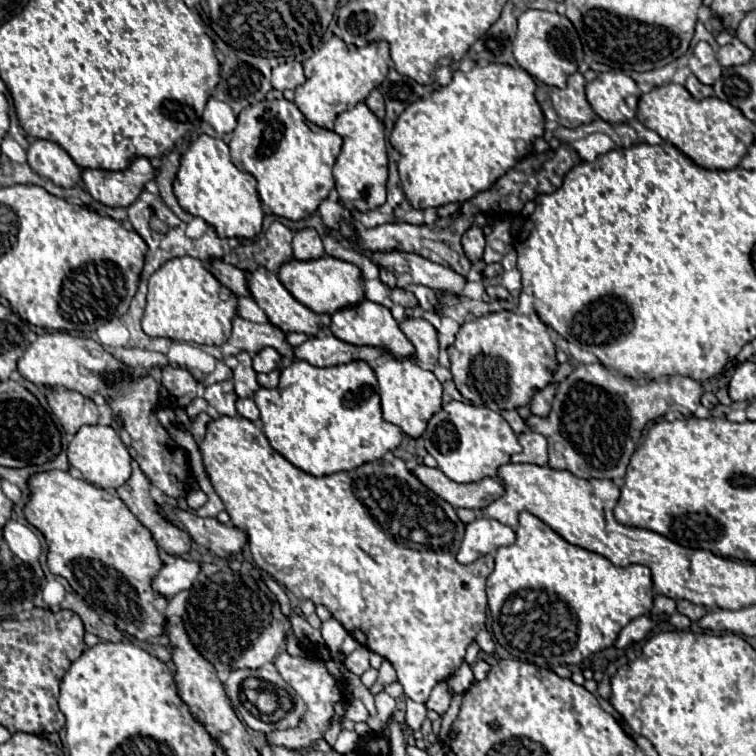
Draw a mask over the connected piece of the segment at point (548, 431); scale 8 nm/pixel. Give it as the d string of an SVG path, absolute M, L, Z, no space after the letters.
M571 358L571 366L573 372L559 384L549 414L545 418L531 414L527 426L547 438L551 468L569 470L587 480L623 478L637 448L635 438L641 438L645 424L669 410L679 410L685 416L693 414L703 394L701 384L685 376L635 384L625 376L611 374L599 362L581 364Z

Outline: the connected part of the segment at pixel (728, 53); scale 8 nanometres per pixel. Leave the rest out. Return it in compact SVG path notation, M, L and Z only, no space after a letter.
M733 40L727 46L721 46L717 50L717 60L721 66L729 68L729 66L737 66L737 64L747 64L751 60L753 52L739 40Z

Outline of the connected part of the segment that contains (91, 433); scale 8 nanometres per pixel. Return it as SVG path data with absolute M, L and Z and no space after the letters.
M81 426L67 446L67 458L69 464L75 466L89 484L105 490L125 484L131 476L131 454L111 426Z

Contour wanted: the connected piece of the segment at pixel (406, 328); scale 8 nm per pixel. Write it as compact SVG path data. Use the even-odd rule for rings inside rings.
M409 318L407 322L401 324L401 330L411 340L419 364L437 364L437 356L439 356L437 330L427 320Z

